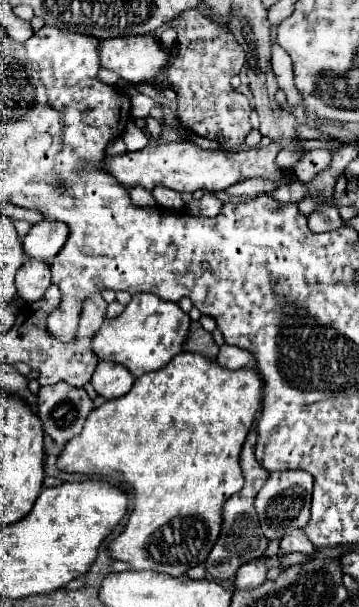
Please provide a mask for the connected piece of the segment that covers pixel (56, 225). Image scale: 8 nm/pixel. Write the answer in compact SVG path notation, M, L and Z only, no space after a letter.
M40 221L36 223L30 233L22 239L24 253L30 259L50 261L66 243L68 227L60 221Z

